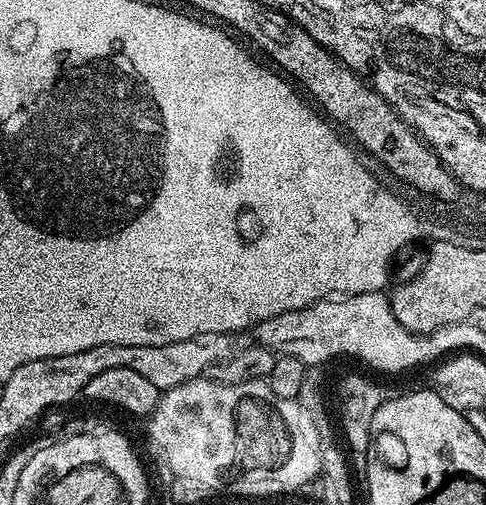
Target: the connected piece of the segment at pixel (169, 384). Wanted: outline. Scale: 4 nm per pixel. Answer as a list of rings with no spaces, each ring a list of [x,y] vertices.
[[[228,334],[210,335],[205,338],[188,339],[187,341],[175,341],[171,345],[95,345],[95,349],[83,349],[85,353],[85,371],[81,371],[81,379],[91,381],[91,377],[96,377],[99,373],[107,373],[107,369],[135,369],[151,385],[155,385],[157,390],[164,393],[173,387],[183,385],[192,379],[202,378],[204,367],[209,367],[212,363],[217,363],[220,359],[225,359],[229,354],[234,354],[233,343]]]

